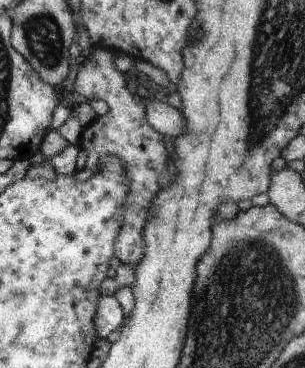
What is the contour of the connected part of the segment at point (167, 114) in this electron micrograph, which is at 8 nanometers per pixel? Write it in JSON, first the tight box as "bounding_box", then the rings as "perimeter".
{"bounding_box":[144,98,184,137],"perimeter":[[[149,98],[144,100],[144,105],[147,125],[150,125],[158,134],[176,137],[180,135],[180,131],[184,131],[184,121],[178,109],[162,101]]]}

